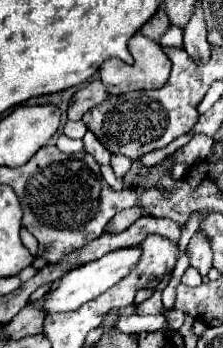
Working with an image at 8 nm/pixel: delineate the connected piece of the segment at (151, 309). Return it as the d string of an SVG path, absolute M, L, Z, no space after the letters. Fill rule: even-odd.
M171 273L163 278L163 281L156 287L154 295L136 305L135 309L138 315L159 315L163 314L162 291L171 279Z

